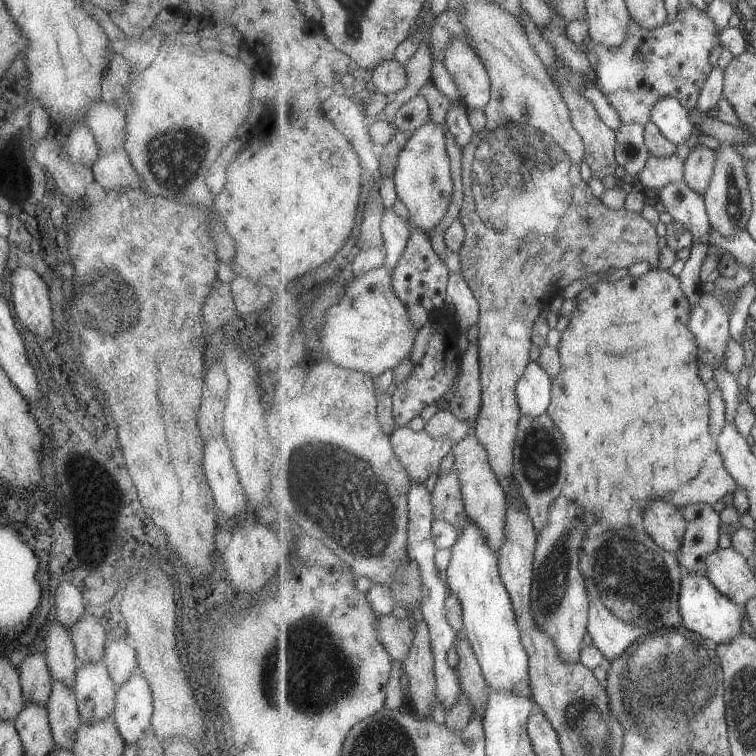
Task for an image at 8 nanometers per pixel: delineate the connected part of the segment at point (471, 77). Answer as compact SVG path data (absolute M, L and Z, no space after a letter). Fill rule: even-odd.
M452 39L443 63L467 108L484 112L492 98L492 81L475 50L467 42Z

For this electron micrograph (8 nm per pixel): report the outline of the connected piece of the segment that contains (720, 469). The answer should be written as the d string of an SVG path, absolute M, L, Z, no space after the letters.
M718 451L710 454L700 476L684 486L679 486L671 496L665 496L663 500L678 508L697 502L714 505L729 492L734 494L739 486L727 471L722 455Z

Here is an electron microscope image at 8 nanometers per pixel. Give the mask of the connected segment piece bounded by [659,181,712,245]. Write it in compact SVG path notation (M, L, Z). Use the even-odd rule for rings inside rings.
M680 181L661 188L659 197L672 219L679 220L693 232L695 244L710 245L712 225L703 194L693 190L686 181Z

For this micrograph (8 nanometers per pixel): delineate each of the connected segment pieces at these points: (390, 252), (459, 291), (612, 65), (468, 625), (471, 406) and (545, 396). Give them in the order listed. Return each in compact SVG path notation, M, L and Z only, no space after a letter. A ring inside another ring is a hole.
M392 209L386 210L381 229L383 230L386 249L386 259L383 261L383 265L387 266L393 275L395 268L403 258L403 252L407 250L412 229L410 224Z
M450 272L448 281L449 299L456 307L456 321L463 330L478 325L480 320L480 303L475 297L463 272Z
M690 2L686 9L677 13L672 23L666 22L655 29L641 27L632 20L628 38L621 47L608 48L593 40L587 42L585 49L592 68L596 72L595 85L620 116L622 123L637 122L646 126L651 121L653 106L664 97L678 99L691 112L699 104L701 92L704 91L705 84L713 73L714 67L711 66L709 58L713 48L719 44L722 45L718 36L720 30L717 24L707 16L707 12L699 10Z
M468 516L467 526L461 530L457 543L451 549L451 563L444 575L448 582L450 591L455 592L461 600L464 608L464 634L479 659L482 671L484 672L488 685L495 691L509 691L517 695L527 694L523 697L531 697L531 674L530 656L522 640L522 632L517 620L512 598L505 587L500 574L500 561L498 553L487 544L487 536L483 528L473 522Z
M479 337L468 343L461 358L461 373L450 398L449 409L459 421L477 422L482 410L482 383Z
M531 360L516 387L522 414L541 416L548 412L553 399L553 387L554 379L545 372L545 368L539 362Z

